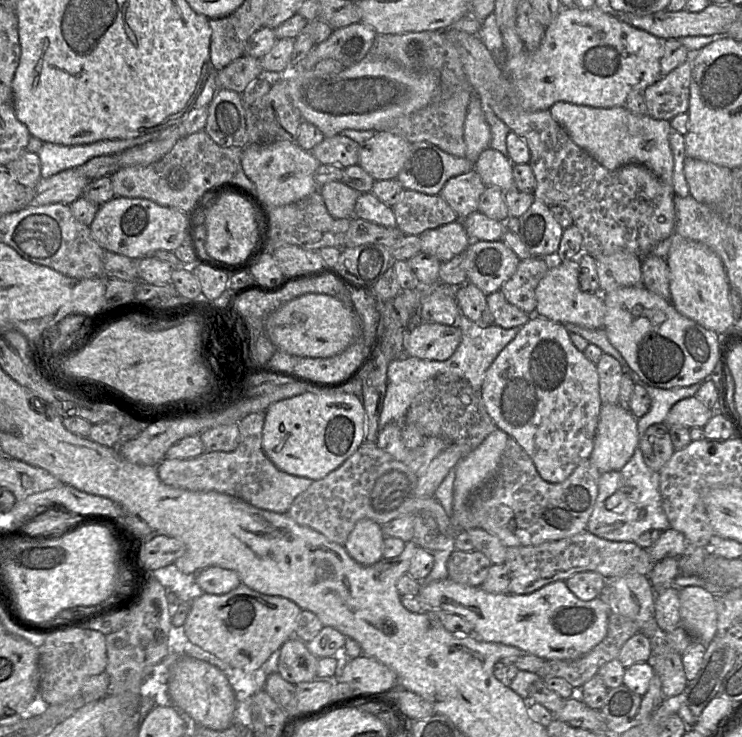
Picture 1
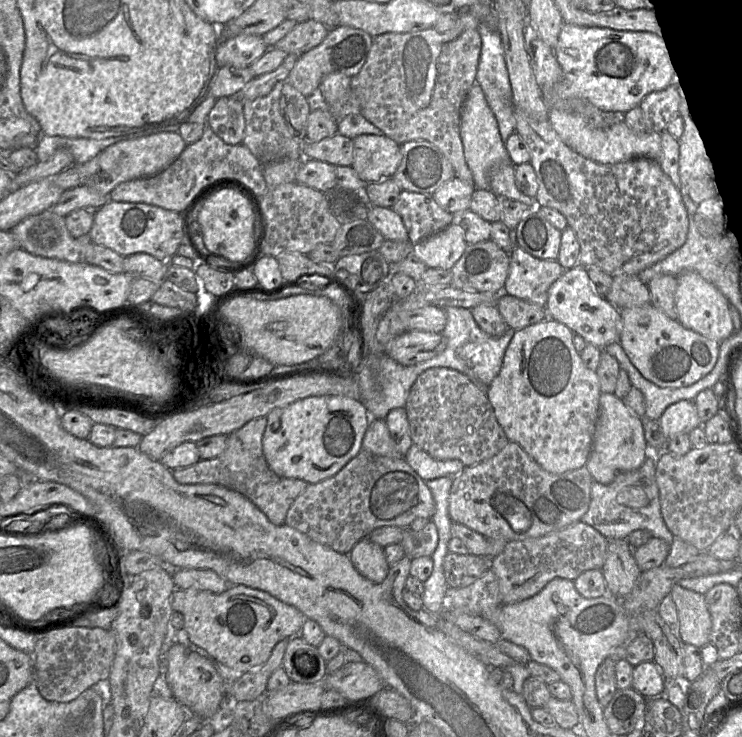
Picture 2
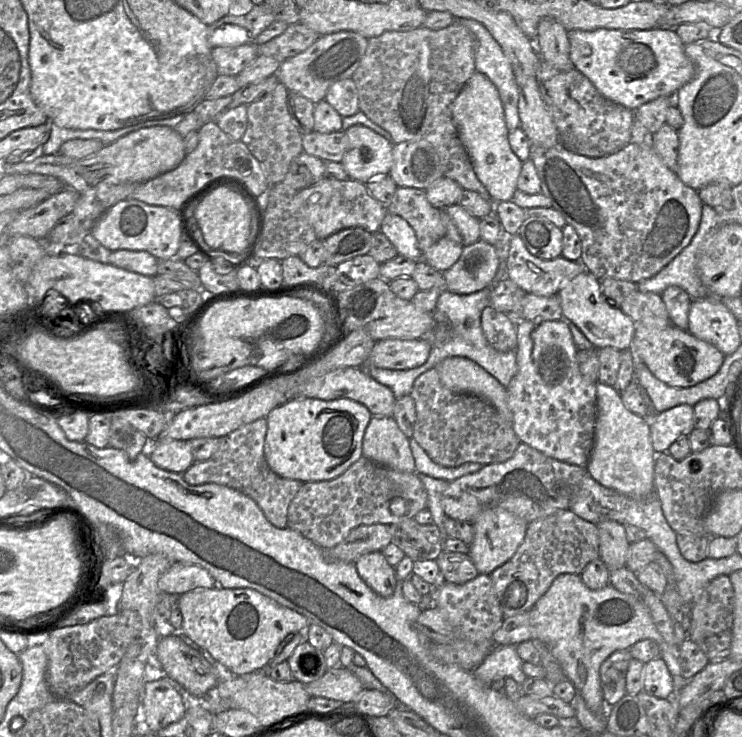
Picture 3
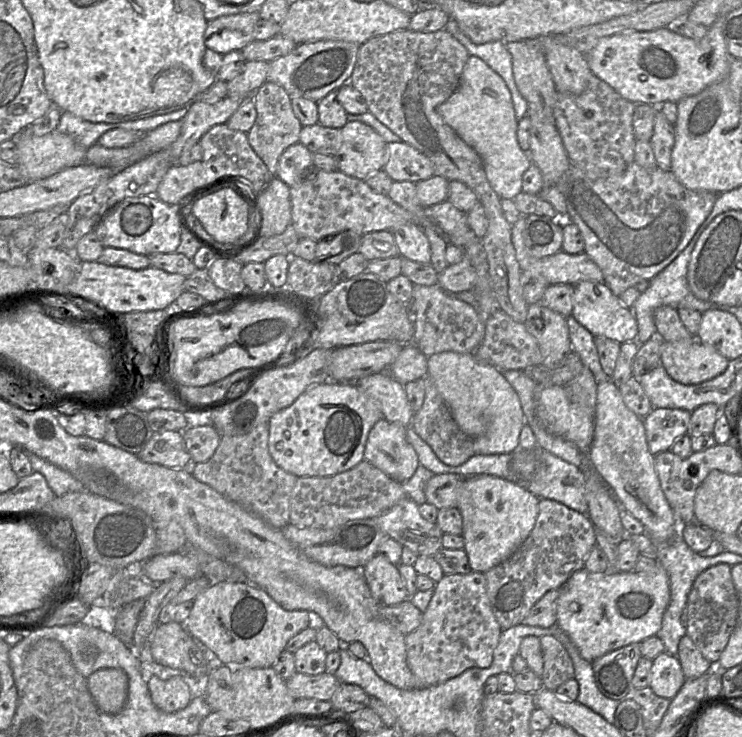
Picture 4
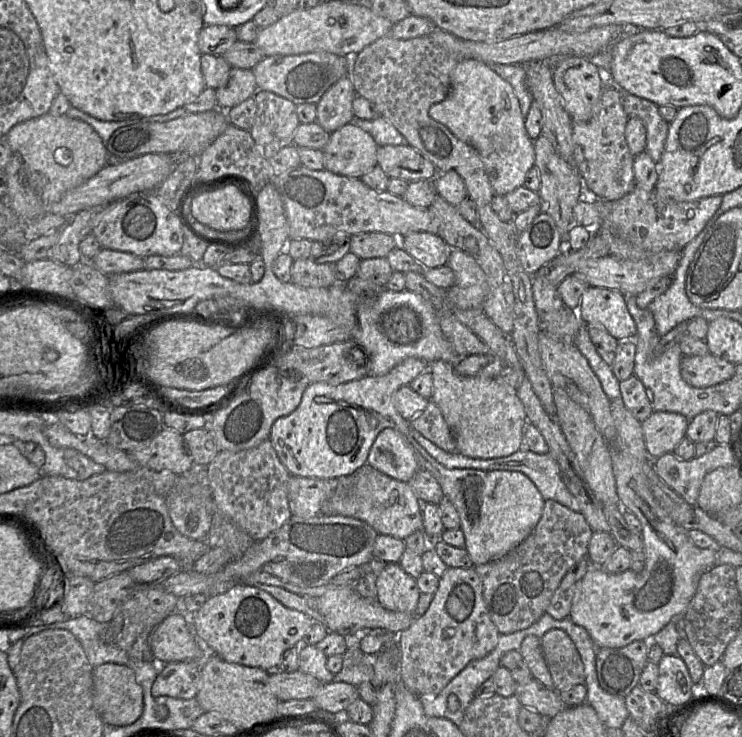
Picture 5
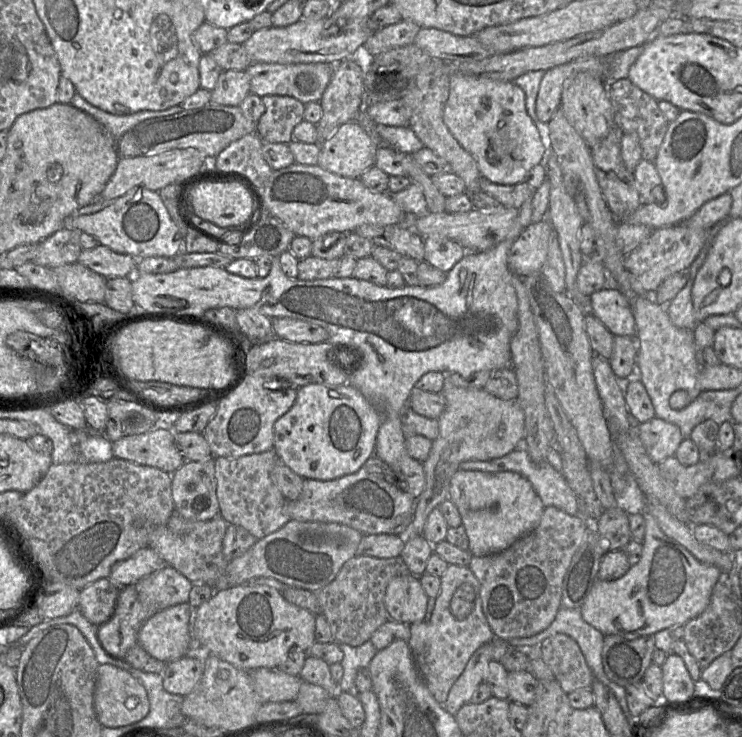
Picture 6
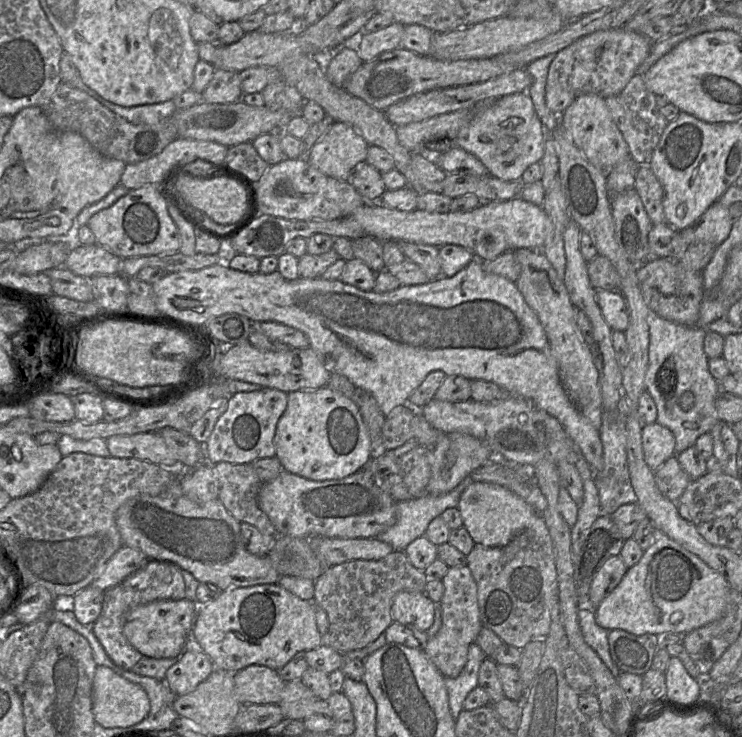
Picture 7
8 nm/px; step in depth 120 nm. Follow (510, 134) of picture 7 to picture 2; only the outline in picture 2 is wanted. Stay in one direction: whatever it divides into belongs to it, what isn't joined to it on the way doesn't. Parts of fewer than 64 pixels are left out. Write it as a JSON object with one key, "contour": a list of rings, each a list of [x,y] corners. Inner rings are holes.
{"contour":[[[476,82],[470,89],[460,112],[460,130],[466,162],[472,171],[476,189],[489,189],[489,171],[500,162],[510,161],[509,154],[502,141],[497,120],[490,109],[481,86]]]}

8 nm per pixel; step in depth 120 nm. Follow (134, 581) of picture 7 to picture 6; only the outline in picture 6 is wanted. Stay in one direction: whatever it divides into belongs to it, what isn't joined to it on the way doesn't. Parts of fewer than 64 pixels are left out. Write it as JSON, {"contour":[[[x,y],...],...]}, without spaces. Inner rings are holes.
{"contour":[[[135,585],[120,589],[112,617],[104,624],[94,626],[94,633],[102,648],[113,658],[124,659],[127,652],[138,644],[138,632],[143,623],[157,612],[154,603],[143,603],[139,600]]]}

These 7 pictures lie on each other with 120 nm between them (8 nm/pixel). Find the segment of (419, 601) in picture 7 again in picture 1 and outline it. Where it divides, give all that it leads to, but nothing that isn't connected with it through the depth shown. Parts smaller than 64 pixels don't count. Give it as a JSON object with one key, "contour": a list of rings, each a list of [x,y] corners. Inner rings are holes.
{"contour":[[[361,519],[355,524],[344,547],[357,563],[371,566],[384,558],[384,539],[381,525],[369,519]]]}

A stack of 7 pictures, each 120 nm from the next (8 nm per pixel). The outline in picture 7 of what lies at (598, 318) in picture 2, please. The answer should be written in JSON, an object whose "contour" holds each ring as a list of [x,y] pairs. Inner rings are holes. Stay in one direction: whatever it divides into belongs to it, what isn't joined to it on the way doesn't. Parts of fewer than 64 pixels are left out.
{"contour":[[[596,291],[596,302],[612,331],[625,332],[629,325],[627,304],[619,291]]]}

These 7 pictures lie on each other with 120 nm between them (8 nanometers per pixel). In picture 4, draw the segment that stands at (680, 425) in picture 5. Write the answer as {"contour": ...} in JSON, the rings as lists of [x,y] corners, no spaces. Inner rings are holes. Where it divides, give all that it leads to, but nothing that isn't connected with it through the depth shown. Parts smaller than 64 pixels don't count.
{"contour":[[[653,408],[643,418],[650,452],[669,451],[674,442],[688,433],[691,412],[683,409]]]}

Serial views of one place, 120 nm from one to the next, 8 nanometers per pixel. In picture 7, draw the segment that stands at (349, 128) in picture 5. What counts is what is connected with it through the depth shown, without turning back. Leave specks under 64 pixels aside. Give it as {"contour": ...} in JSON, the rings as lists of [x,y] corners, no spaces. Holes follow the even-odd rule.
{"contour":[[[335,121],[302,158],[328,177],[349,181],[355,167],[366,161],[368,147],[354,128]]]}

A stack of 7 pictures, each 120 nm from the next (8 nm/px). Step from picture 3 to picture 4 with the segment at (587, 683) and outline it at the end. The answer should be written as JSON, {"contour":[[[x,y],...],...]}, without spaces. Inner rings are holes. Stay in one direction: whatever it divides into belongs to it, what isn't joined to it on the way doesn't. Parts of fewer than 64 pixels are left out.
{"contour":[[[659,563],[654,570],[645,573],[592,573],[583,568],[554,590],[559,591],[556,625],[568,635],[580,656],[590,663],[608,652],[655,636],[662,626],[663,614],[670,601],[669,577]]]}

